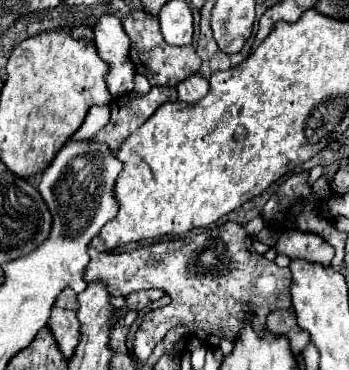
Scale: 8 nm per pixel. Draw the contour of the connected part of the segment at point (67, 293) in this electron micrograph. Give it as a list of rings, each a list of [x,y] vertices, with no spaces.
[[[63,289],[63,291],[59,293],[55,305],[57,305],[57,307],[63,307],[63,309],[73,309],[73,311],[77,311],[77,309],[79,309],[79,305],[77,305],[77,293],[75,293],[73,289]]]

